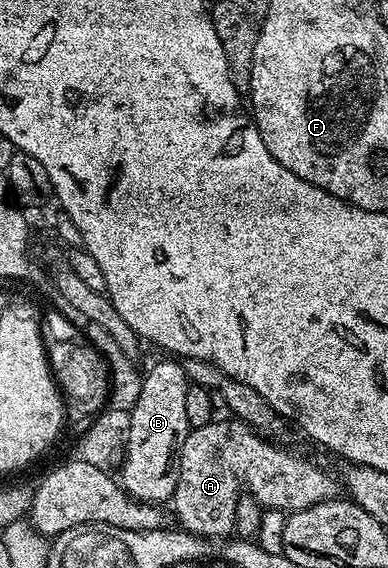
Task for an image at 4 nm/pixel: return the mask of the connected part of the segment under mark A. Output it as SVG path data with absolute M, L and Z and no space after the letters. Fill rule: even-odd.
M222 417L208 425L193 428L184 441L184 449L180 449L178 484L172 500L182 522L179 523L181 530L210 541L233 536L242 482L246 482L245 490L263 508L287 513L308 509L308 505L316 505L339 494L338 479L334 480L312 460L276 444L239 418Z

